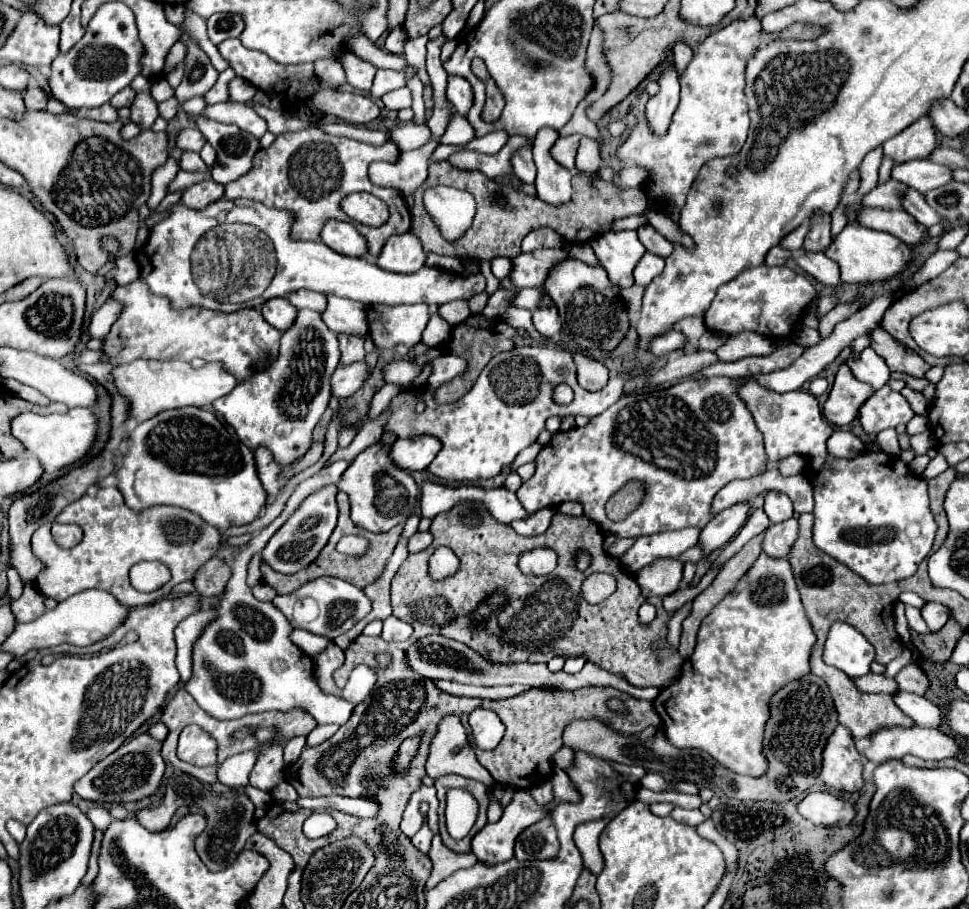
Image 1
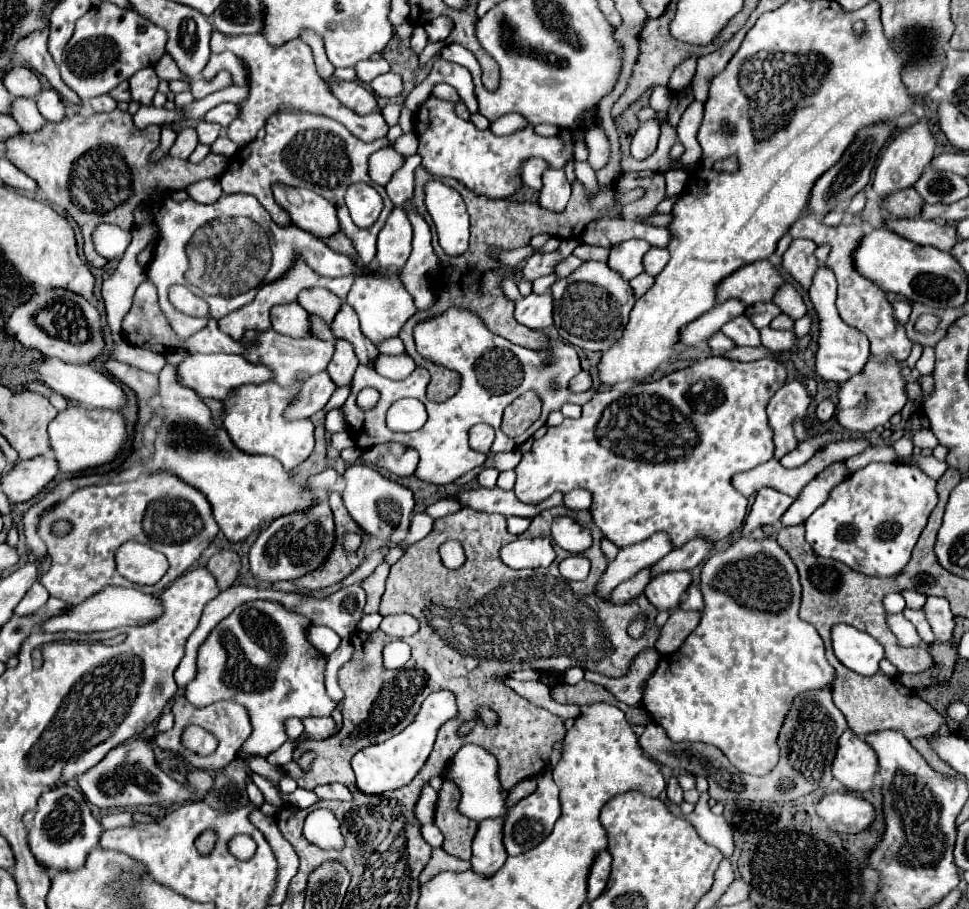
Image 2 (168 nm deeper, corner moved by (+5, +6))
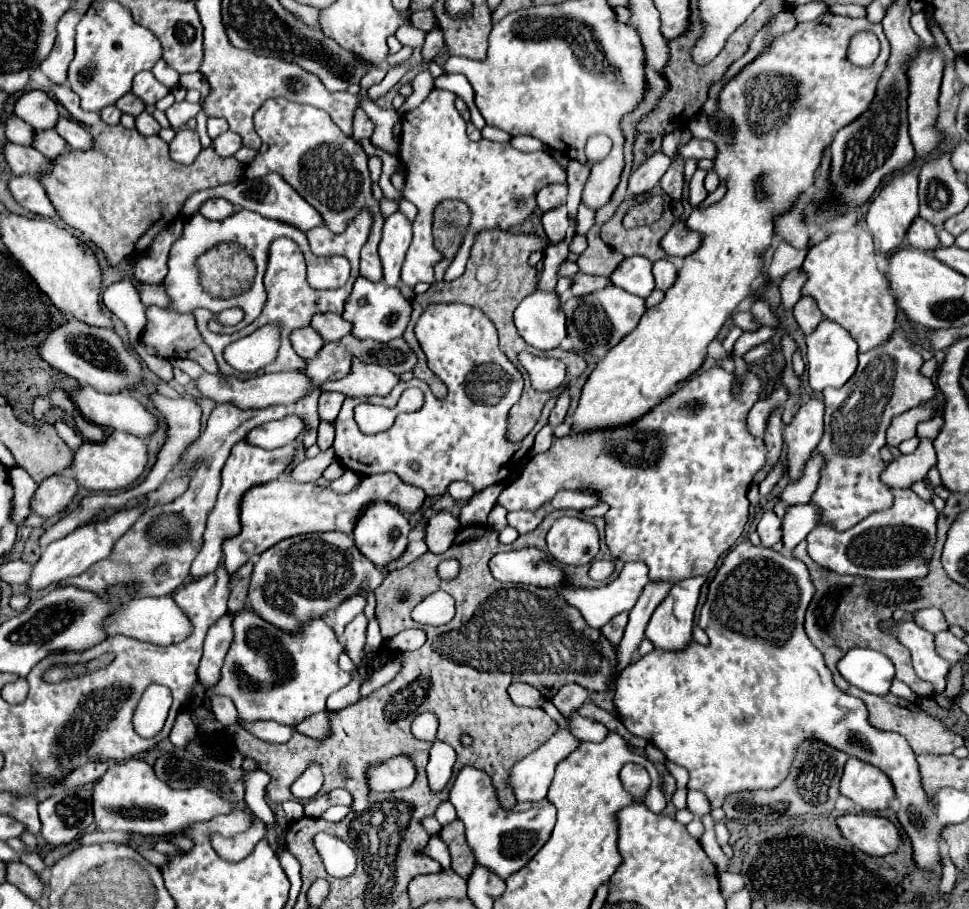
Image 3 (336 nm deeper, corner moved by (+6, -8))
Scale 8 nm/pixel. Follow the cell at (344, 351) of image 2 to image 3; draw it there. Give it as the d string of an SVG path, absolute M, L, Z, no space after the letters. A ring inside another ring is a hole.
M324 391L324 393L320 395L320 405L318 405L318 415L320 415L320 419L334 421L334 419L336 419L336 413L340 411L344 399L346 399L346 397L340 395L338 391Z

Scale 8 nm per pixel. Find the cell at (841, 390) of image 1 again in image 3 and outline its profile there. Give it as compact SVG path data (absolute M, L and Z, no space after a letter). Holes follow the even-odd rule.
M818 399L808 401L800 411L794 415L792 423L784 429L786 441L786 459L788 459L788 475L798 479L802 475L804 463L810 451L816 449L824 435L824 403Z

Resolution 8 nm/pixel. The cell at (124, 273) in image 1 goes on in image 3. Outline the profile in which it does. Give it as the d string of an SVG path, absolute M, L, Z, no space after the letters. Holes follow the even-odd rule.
M182 219L172 221L164 231L160 231L152 243L152 247L148 247L148 251L140 253L136 257L136 265L134 265L134 277L142 283L162 283L162 279L166 277L166 261L168 261L168 251L172 247L172 243L182 235Z

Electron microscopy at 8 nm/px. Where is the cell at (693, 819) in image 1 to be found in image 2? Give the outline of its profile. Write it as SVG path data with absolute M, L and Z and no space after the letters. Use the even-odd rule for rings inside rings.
M673 775L671 779L669 779L669 783L667 783L667 797L673 801L673 803L681 803L683 801L683 789L679 787L679 781L677 781L677 777Z

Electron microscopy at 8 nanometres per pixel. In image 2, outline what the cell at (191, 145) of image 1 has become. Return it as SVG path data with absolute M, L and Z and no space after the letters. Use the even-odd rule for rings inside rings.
M199 121L195 129L197 129L197 135L199 135L199 141L207 143L207 145L213 145L213 141L221 135L221 125L217 125L217 123Z

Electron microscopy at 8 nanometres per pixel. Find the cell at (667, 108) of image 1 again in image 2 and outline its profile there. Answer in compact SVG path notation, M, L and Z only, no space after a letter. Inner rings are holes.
M661 119L641 123L641 127L635 133L633 143L631 143L631 155L637 161L643 161L643 159L647 159L649 155L655 153L657 139L659 139L659 125L661 125Z

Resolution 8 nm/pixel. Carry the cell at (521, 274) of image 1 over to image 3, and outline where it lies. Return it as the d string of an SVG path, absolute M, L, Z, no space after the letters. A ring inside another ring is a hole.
M584 273L572 277L572 293L580 293L580 295L588 295L606 285L610 285L610 279L606 277L594 277L594 275L584 275Z

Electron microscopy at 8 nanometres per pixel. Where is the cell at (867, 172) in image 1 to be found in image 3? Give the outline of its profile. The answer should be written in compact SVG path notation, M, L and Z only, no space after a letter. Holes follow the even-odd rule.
M802 295L798 299L798 303L794 305L794 317L798 321L798 325L802 327L802 331L808 335L816 329L816 325L820 323L822 319L822 313L820 309L816 307L816 301L814 299L808 299L808 295Z

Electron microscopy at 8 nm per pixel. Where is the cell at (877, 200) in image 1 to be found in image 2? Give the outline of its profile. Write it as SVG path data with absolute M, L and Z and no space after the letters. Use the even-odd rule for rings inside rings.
M903 189L901 193L893 193L893 197L885 197L881 205L897 219L913 219L921 217L925 201L921 201L921 195L915 189Z

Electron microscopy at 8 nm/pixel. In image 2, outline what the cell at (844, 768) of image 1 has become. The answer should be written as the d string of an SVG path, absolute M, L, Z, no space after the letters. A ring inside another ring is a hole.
M847 729L841 735L837 757L833 761L833 777L839 779L849 791L865 793L873 787L875 773L877 773L875 751L851 729Z

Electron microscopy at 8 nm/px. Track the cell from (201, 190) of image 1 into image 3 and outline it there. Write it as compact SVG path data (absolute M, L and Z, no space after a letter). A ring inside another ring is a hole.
M208 199L206 203L202 203L200 207L200 213L206 217L206 219L226 219L228 215L234 213L234 205L228 203L226 199Z

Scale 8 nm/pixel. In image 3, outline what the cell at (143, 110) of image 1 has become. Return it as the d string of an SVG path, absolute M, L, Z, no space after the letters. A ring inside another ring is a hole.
M142 71L134 77L132 83L132 93L142 99L144 105L156 105L162 97L168 95L168 89L156 81L152 71Z

